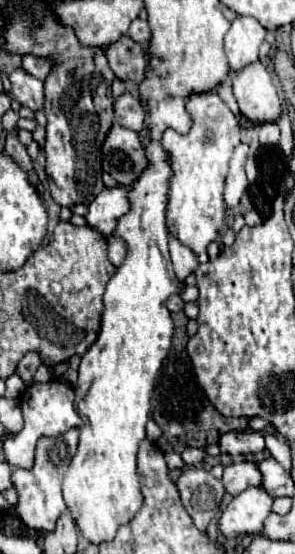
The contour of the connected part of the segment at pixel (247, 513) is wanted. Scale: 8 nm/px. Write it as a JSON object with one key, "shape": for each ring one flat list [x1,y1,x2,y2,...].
{"shape":[[260,486,246,488,222,512,218,528,224,536,262,532,264,520,272,514,274,498]]}

